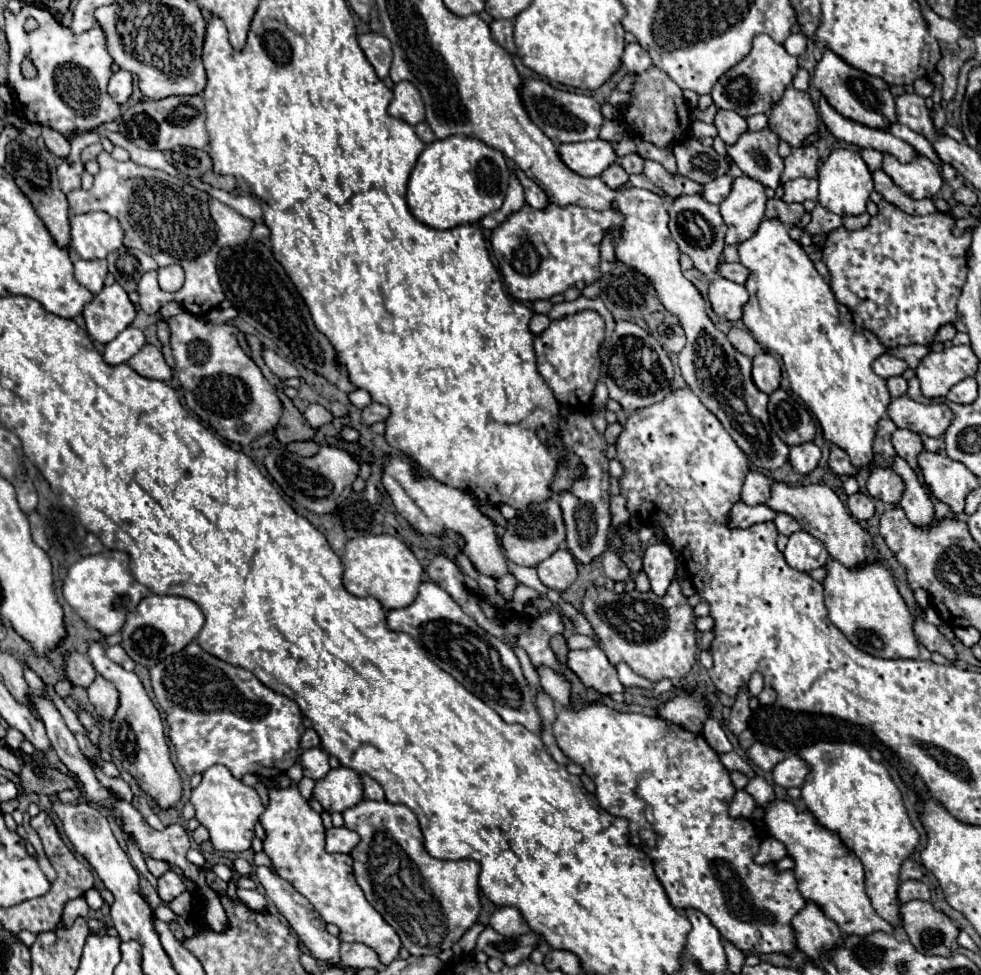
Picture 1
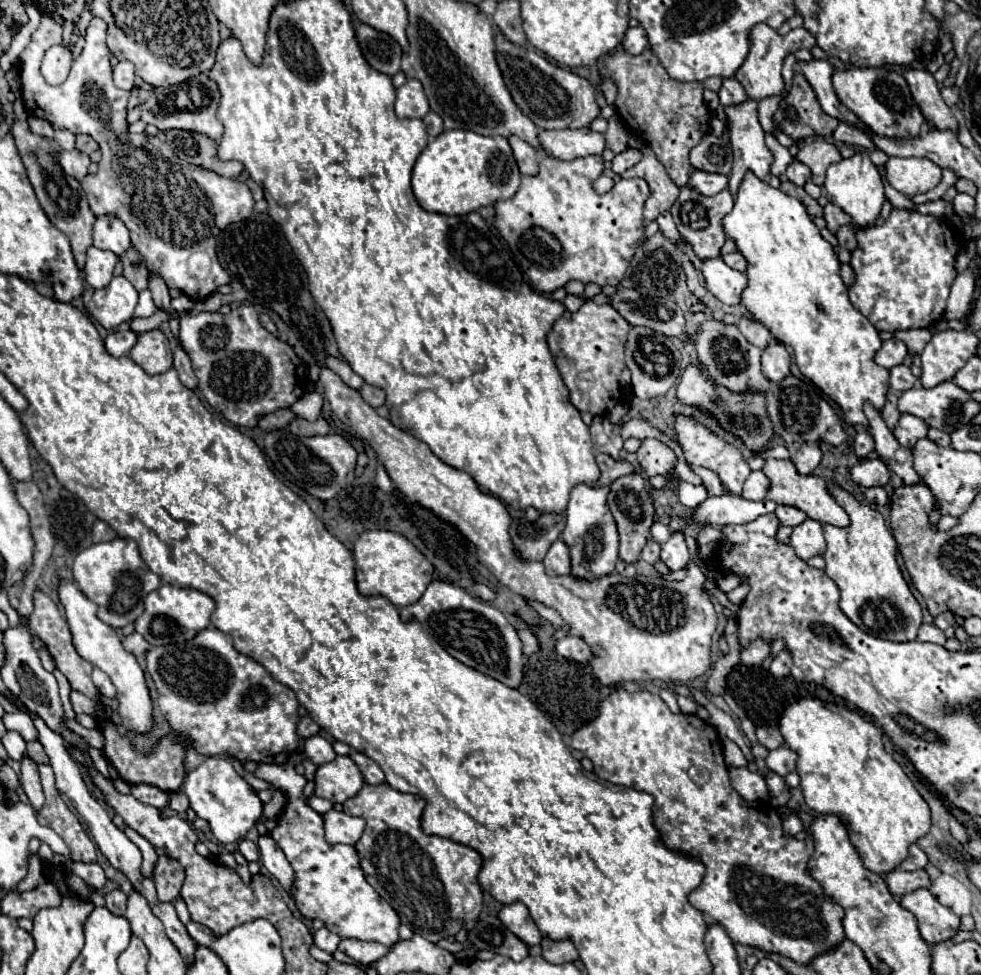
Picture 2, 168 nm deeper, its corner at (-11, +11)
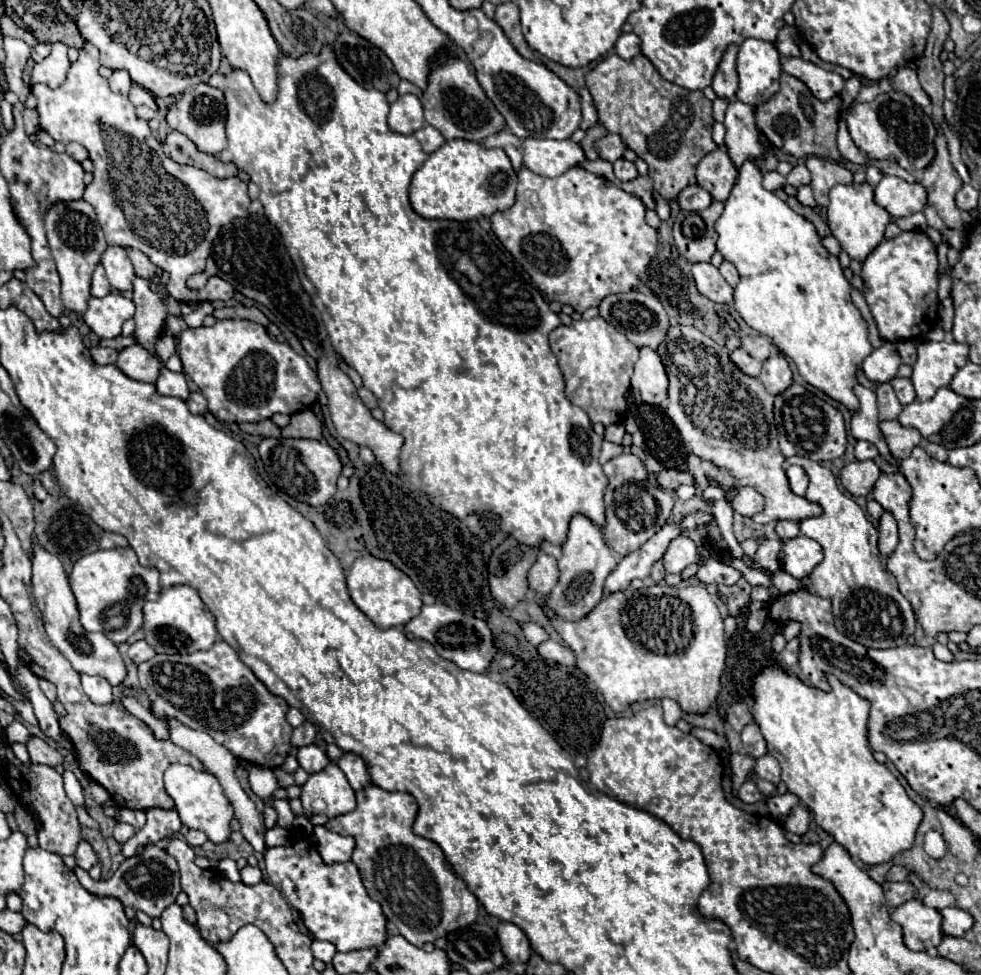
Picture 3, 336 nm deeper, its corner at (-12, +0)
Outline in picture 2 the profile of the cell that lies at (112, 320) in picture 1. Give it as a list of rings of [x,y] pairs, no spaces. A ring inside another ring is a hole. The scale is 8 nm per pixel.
[[[113,277],[113,281],[103,289],[87,287],[83,293],[83,303],[87,313],[105,329],[117,329],[119,325],[133,319],[137,305],[137,289],[123,277]]]

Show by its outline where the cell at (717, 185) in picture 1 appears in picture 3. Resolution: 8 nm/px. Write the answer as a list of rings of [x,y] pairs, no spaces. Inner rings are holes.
[[[700,186],[684,188],[676,200],[678,200],[678,206],[688,212],[702,212],[704,208],[708,208],[712,204],[710,194],[706,190],[702,190]]]

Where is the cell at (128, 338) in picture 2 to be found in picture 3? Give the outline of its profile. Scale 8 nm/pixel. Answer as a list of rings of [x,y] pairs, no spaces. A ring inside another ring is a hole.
[[[92,346],[92,348],[90,348],[90,358],[92,358],[96,364],[116,364],[118,350],[114,350],[114,348]]]

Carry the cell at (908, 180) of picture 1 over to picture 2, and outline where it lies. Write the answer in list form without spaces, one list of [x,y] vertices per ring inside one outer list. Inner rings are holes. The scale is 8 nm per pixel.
[[[893,157],[885,163],[885,179],[903,195],[925,193],[941,181],[943,169],[927,159]]]

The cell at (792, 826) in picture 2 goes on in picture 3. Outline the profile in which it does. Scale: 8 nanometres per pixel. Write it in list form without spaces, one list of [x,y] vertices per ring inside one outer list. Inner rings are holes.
[[[804,804],[794,806],[792,812],[786,818],[786,830],[802,836],[808,830],[808,824],[810,824],[810,812],[808,812],[808,808]]]

